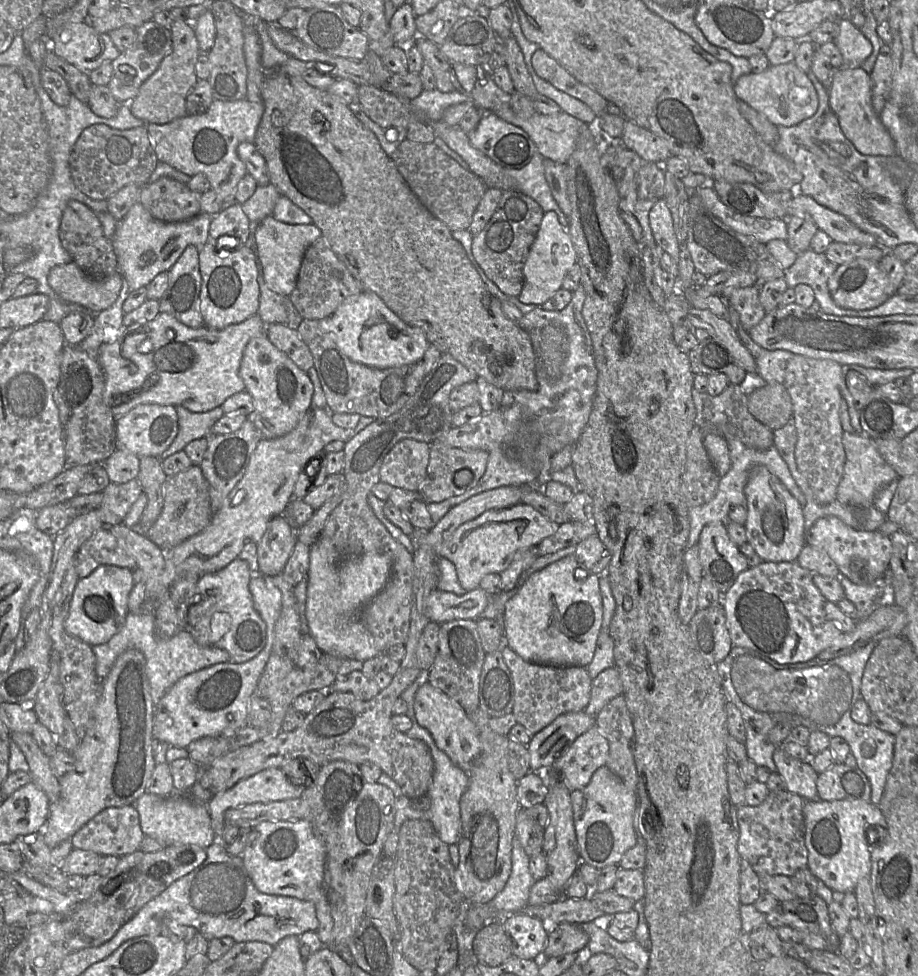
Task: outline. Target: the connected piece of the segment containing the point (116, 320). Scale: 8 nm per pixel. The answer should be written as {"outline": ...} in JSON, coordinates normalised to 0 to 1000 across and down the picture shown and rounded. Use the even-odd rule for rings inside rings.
{"outline":[[[135,286],[134,293],[127,307],[117,317],[109,319],[101,326],[102,332],[98,342],[84,355],[93,359],[98,365],[107,368],[108,357],[113,352],[123,351],[136,339],[134,332],[134,309],[141,301],[141,294]]]}

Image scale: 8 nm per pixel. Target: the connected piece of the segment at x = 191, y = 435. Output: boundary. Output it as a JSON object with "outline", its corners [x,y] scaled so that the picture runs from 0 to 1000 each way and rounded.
{"outline":[[[196,415],[191,416],[191,420],[194,427],[194,445],[176,468],[199,462],[210,451],[231,446],[229,445],[231,436],[245,425],[240,417],[220,423],[208,422]]]}

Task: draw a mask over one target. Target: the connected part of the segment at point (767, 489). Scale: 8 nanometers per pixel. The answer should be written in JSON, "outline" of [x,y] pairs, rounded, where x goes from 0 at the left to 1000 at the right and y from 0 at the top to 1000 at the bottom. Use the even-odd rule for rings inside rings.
{"outline":[[[822,477],[812,498],[814,532],[810,537],[815,555],[832,575],[867,576],[878,558],[874,518],[852,494],[831,477]]]}

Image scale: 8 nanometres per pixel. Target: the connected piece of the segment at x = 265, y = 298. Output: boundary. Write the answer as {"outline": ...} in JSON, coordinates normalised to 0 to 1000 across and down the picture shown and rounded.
{"outline":[[[283,272],[281,290],[283,294],[283,314],[281,317],[281,323],[285,327],[285,329],[290,333],[295,331],[312,332],[316,336],[322,338],[330,326],[326,323],[314,303],[303,302],[291,294],[285,282],[283,281]]]}

